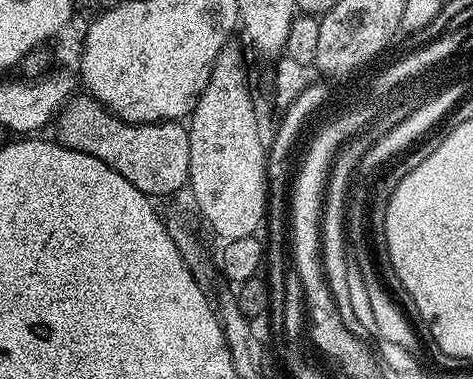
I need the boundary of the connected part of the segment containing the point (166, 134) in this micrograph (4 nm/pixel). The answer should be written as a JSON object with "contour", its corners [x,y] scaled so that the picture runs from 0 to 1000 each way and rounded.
{"contour":[[[180,243],[159,245],[146,264],[131,277],[131,293],[110,325],[112,361],[135,391],[152,391],[161,401],[186,401],[186,412],[203,412],[203,422],[220,422],[220,433],[228,433],[228,443],[237,443],[245,454],[254,454],[254,464],[262,464],[262,475],[271,475],[271,485],[279,485],[288,496],[296,496],[296,507],[304,507],[319,525],[336,528],[349,512],[368,512],[374,501],[391,504],[402,478],[402,348],[400,340],[383,319],[366,322],[266,322],[254,306],[245,306],[220,274],[211,274],[192,248]]]}

